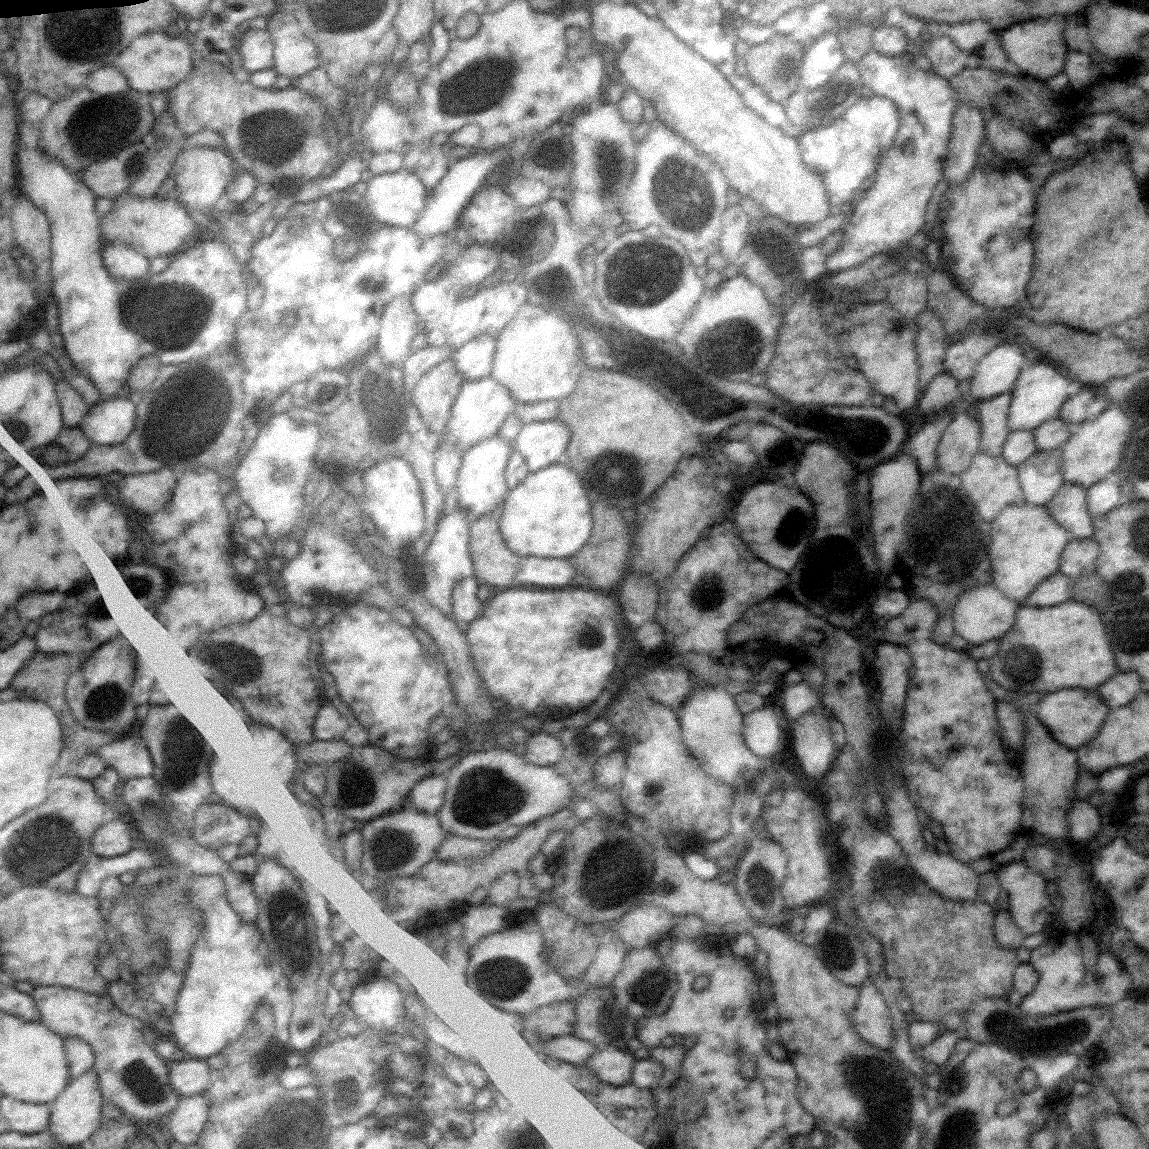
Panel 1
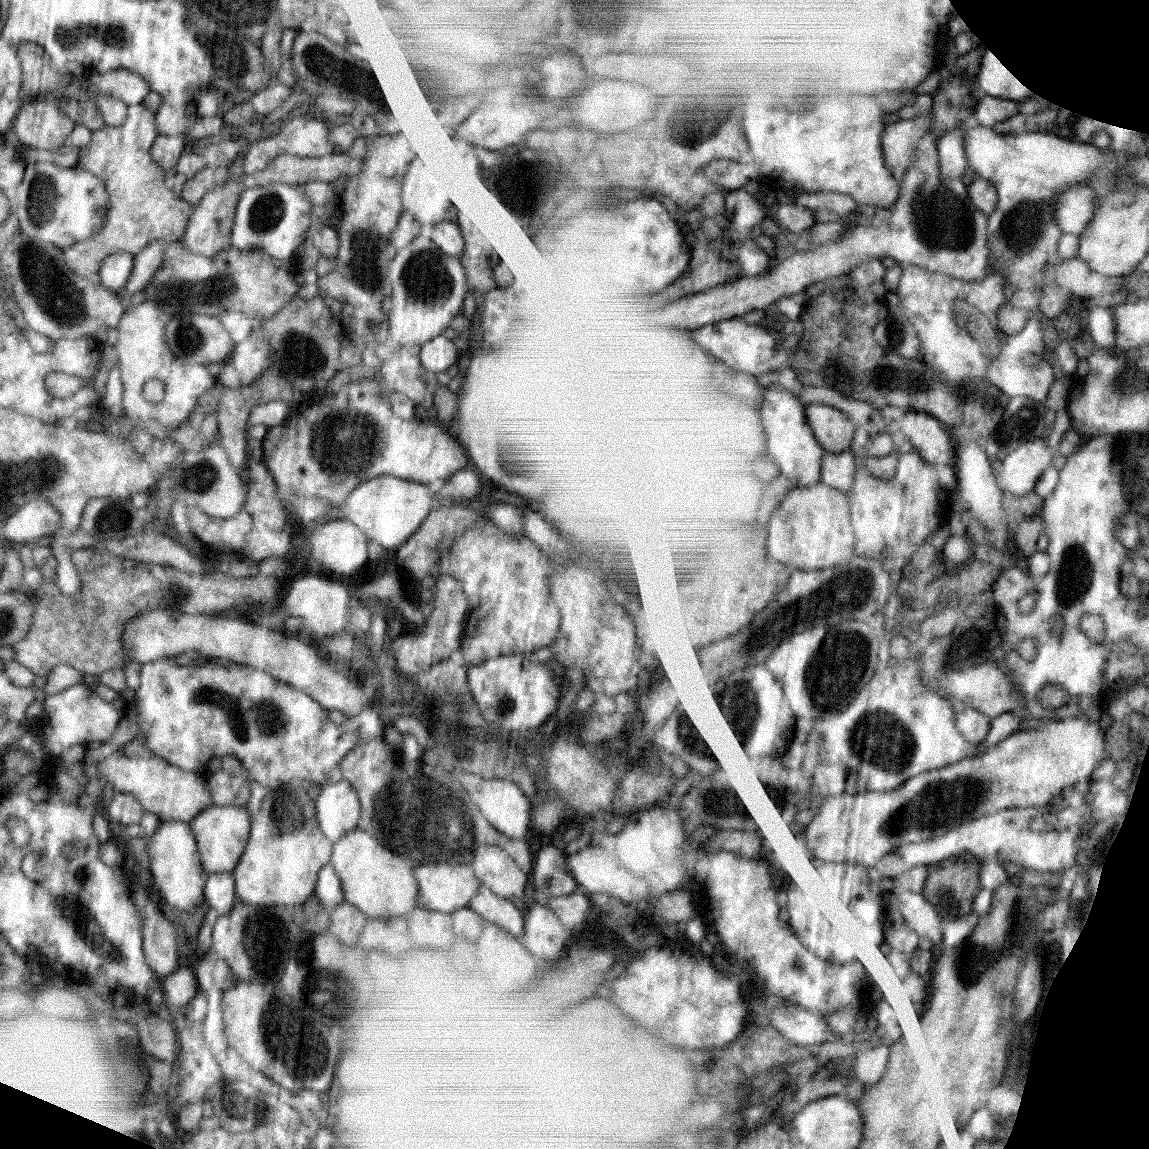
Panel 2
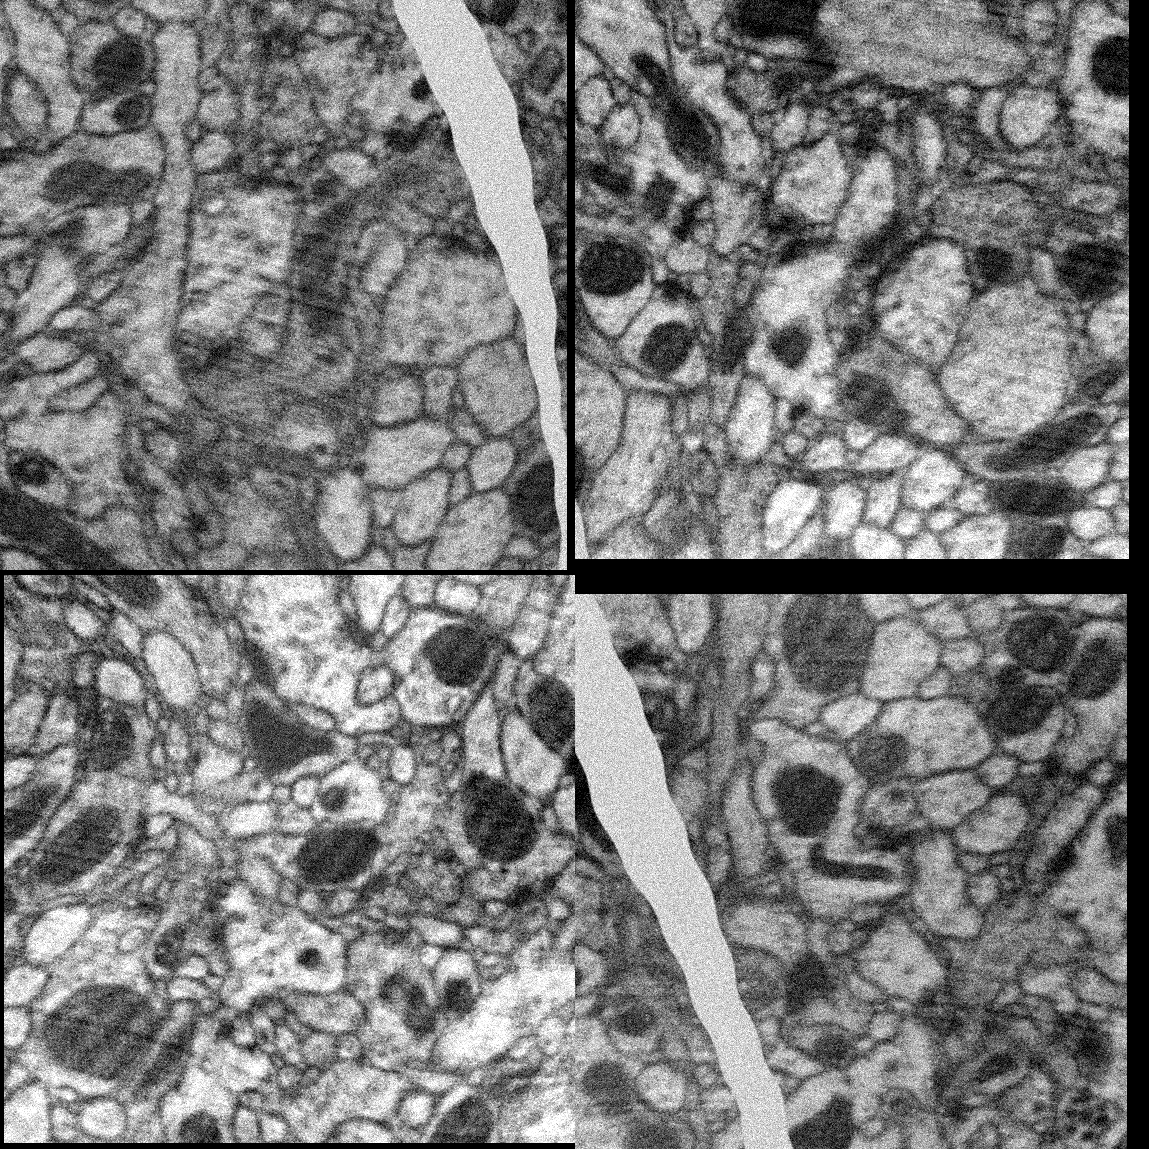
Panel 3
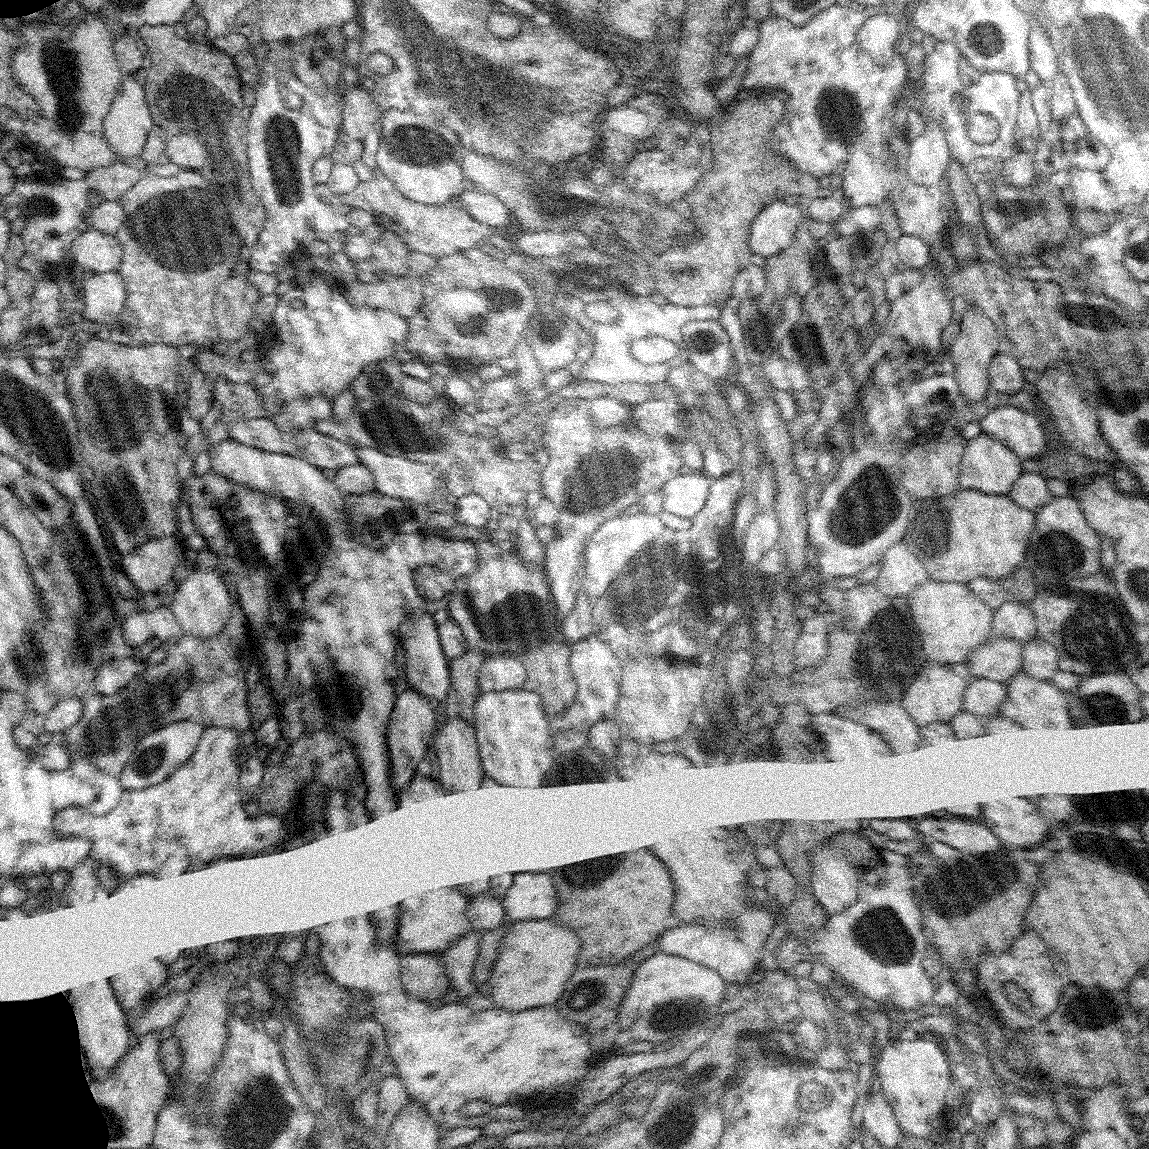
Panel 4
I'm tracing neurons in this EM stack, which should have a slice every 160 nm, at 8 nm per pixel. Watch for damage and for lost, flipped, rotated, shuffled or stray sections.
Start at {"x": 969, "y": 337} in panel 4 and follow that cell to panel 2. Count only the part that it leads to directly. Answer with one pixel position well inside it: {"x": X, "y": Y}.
{"x": 172, "y": 793}

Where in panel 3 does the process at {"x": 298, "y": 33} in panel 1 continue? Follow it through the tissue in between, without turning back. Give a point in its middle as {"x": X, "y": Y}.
{"x": 333, "y": 23}

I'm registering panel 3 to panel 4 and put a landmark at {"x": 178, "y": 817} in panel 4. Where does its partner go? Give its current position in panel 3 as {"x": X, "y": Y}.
{"x": 69, "y": 415}

